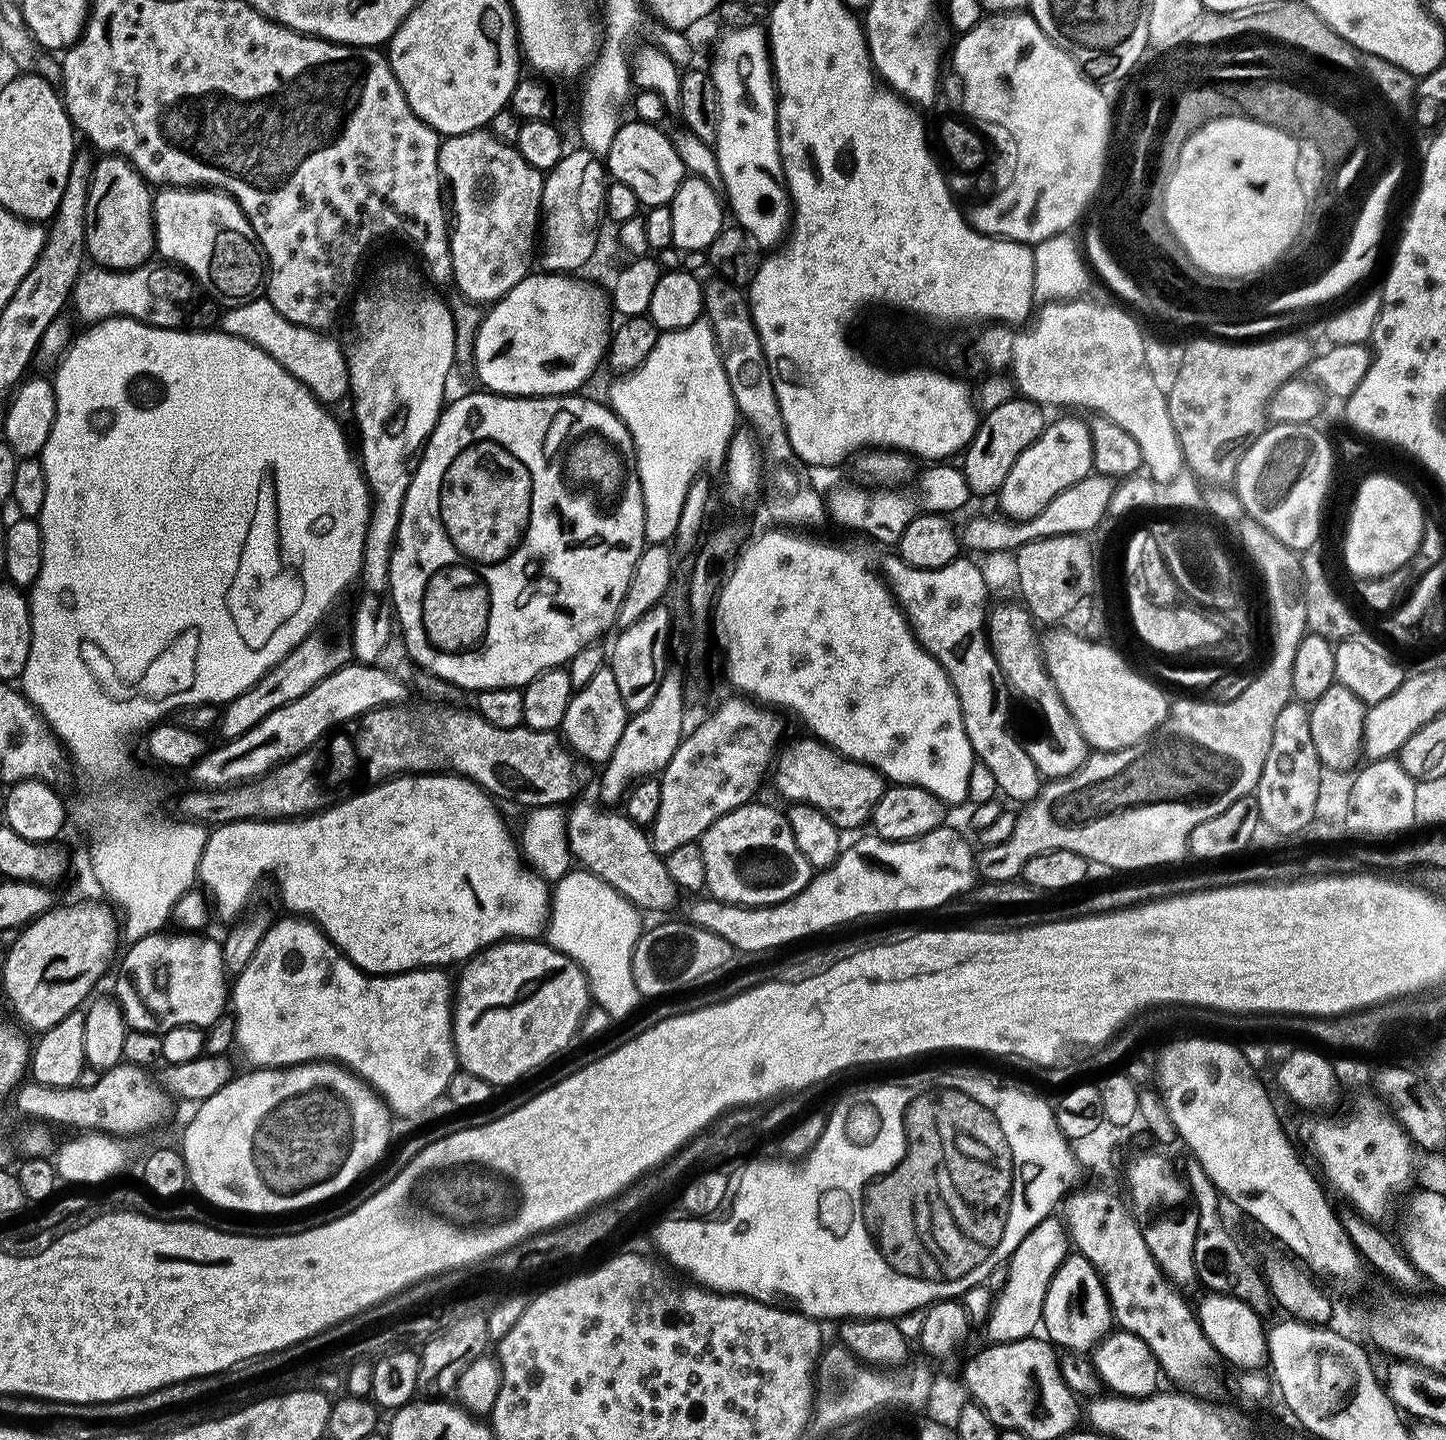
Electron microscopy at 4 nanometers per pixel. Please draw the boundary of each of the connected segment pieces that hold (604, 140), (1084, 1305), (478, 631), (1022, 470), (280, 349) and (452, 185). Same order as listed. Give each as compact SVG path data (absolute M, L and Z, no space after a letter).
M605 43L602 48L603 55L609 58L599 57L592 68L589 69L583 81L584 90L580 98L580 116L578 118L578 132L581 145L592 151L598 157L607 157L613 140L617 136L622 123L622 108L627 102L634 80L632 77L632 66L624 60L616 60L620 57L624 48L620 44Z
M1070 1254L1058 1266L1058 1270L1046 1290L1042 1328L1043 1331L1048 1331L1047 1339L1057 1349L1069 1348L1072 1352L1085 1352L1085 1354L1091 1353L1096 1345L1113 1331L1114 1317L1112 1303L1108 1300L1108 1291L1104 1289L1104 1284L1100 1280L1099 1274L1096 1273L1095 1266L1085 1256Z
M416 570L418 574L418 624L422 642L436 656L446 656L454 646L468 644L484 634L486 594L480 588L458 590L444 582L444 570Z
M1068 416L1065 420L1056 420L1045 427L1044 433L1010 466L1010 474L1006 474L1006 482L1002 482L998 493L1000 499L999 511L1009 520L1029 520L1034 518L1048 505L1062 490L1074 486L1082 478L1086 478L1093 471L1092 467L1092 429L1087 423Z
M249 298L229 308L232 309L220 320L219 331L223 335L236 336L243 343L253 344L257 350L270 354L270 358L274 358L278 366L282 366L291 376L298 378L298 382L306 385L315 394L316 399L325 406L333 406L332 404L338 403L343 396L349 395L348 357L342 344L339 344L338 341L331 340L323 331L298 326L282 318L282 314L278 314L278 310L274 310L274 306L266 298Z
M488 130L447 137L440 145L438 164L450 201L448 245L454 254L452 280L465 301L476 306L491 306L530 274L531 244L538 236L538 213L541 211L538 197L541 195L542 173L530 166L513 145L500 141Z

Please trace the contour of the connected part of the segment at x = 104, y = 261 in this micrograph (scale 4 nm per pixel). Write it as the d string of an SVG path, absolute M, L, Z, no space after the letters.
M105 155L90 172L84 243L89 257L102 268L123 270L149 261L156 247L156 227L152 221L154 192L129 160Z

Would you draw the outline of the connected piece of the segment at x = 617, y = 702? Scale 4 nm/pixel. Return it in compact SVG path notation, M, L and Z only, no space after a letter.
M611 666L600 668L584 685L575 689L571 702L564 715L562 736L569 749L577 757L593 760L598 766L607 762L614 754L622 732L626 729L630 713L618 694L618 681L614 679Z

